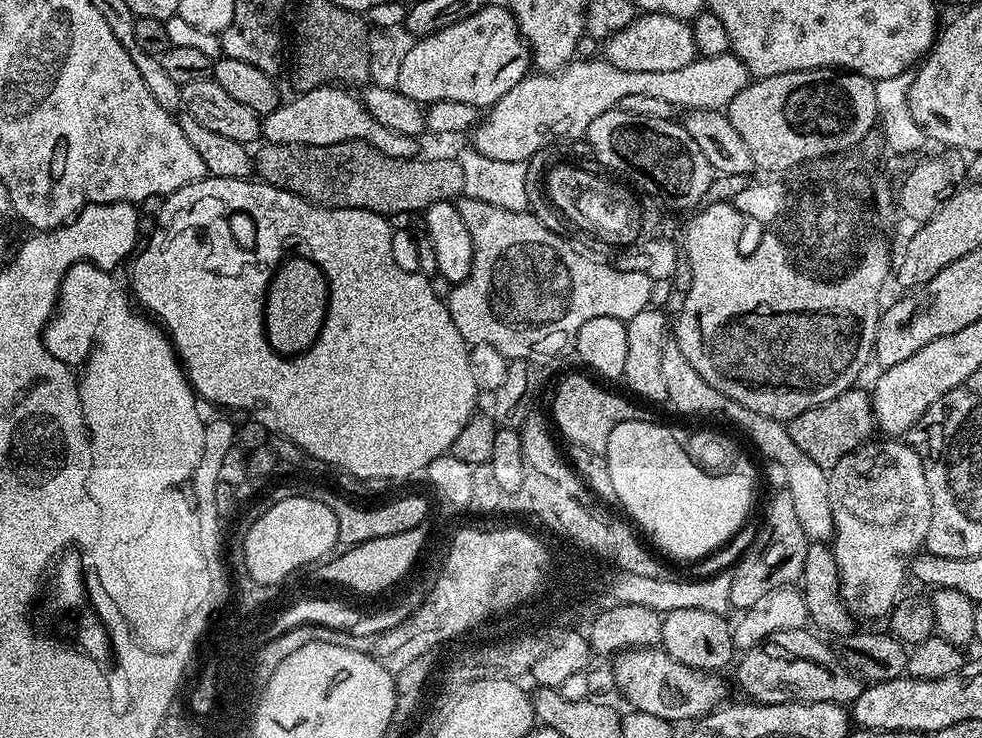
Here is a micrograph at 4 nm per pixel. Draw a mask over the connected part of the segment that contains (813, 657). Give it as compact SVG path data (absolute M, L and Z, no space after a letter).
M807 627L798 630L782 630L778 634L770 634L758 646L747 649L744 656L735 665L736 680L745 692L749 701L758 704L774 702L834 702L851 705L860 697L862 681L855 676L839 655L832 652L819 640L815 631L808 632Z

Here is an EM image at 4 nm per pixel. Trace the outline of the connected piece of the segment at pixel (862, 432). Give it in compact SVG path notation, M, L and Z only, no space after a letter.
M860 386L847 388L838 398L830 398L830 402L822 402L810 410L802 410L794 419L787 421L790 438L794 438L806 455L818 466L831 469L846 454L850 454L873 435L874 417L872 414L872 398Z

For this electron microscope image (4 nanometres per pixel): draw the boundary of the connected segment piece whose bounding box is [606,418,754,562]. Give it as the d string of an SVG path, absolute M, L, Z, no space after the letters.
M645 418L643 420L627 420L622 422L622 426L614 426L614 434L610 434L610 442L608 443L608 451L606 457L608 459L611 481L614 482L614 489L619 500L619 507L624 507L630 515L631 519L638 525L640 523L639 531L643 533L645 537L649 536L658 547L664 552L669 552L672 556L677 556L680 560L690 560L689 562L696 562L701 557L709 556L715 550L723 547L727 542L732 539L741 527L743 527L746 521L749 519L748 511L752 508L752 499L754 499L754 493L750 491L748 486L748 480L745 480L743 476L731 476L724 477L724 479L708 479L708 476L701 475L696 471L696 468L692 467L692 464L688 463L680 448L677 448L676 443L673 443L669 434L662 430L664 424L656 422L651 424L651 419Z

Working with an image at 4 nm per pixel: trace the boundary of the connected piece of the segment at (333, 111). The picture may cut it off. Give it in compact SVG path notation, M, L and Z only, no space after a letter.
M325 86L312 89L309 92L301 92L293 95L293 100L281 102L273 112L267 113L262 120L262 136L269 144L305 144L306 146L334 146L338 142L350 142L351 140L365 140L370 146L382 150L390 158L413 159L417 155L417 137L398 134L382 122L375 120L368 109L364 107L359 99L351 96L351 91L345 90L340 86Z

